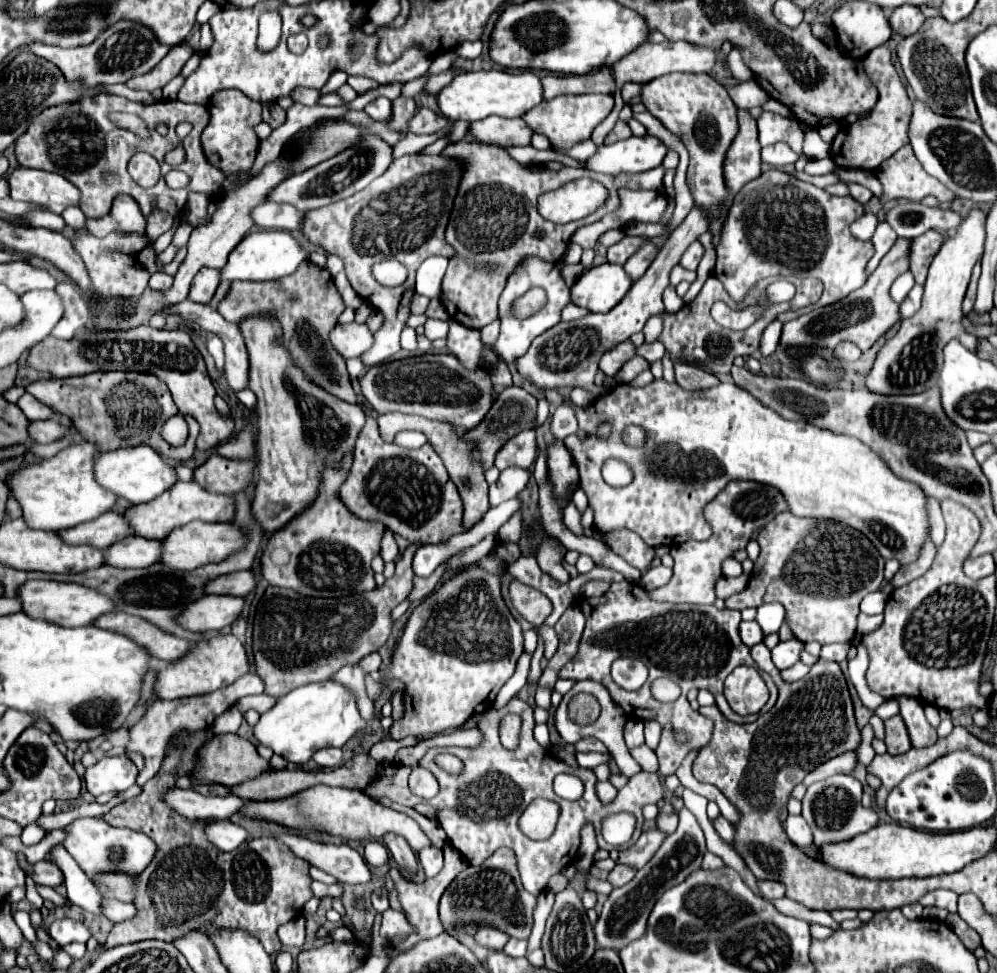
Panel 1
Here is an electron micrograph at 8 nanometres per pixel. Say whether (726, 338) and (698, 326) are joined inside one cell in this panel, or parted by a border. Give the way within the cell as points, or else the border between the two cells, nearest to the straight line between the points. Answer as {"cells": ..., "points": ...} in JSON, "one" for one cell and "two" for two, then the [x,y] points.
{"cells":"one","points":[[711,324]]}

